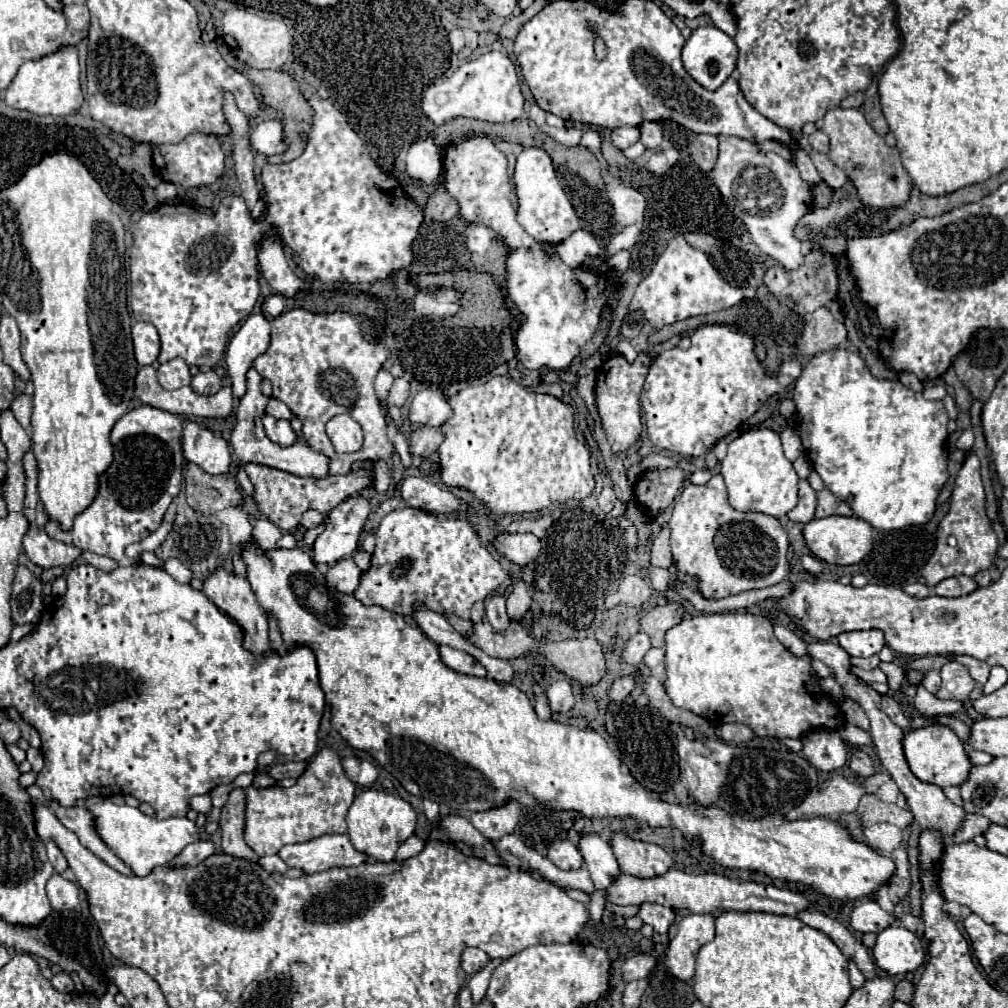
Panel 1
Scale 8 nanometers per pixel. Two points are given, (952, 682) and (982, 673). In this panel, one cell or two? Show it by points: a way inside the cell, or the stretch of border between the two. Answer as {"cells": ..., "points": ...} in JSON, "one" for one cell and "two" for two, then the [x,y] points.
{"cells":"two","points":[[953,657],[955,662],[969,669],[971,678],[977,684]]}

